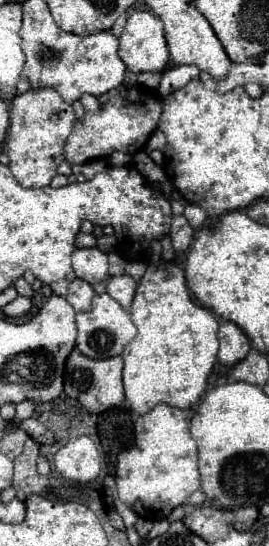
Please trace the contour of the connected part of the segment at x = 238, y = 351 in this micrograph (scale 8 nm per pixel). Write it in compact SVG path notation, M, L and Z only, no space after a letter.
M229 319L221 321L219 344L217 354L219 363L231 367L253 349L253 343L247 337L247 333L235 321L229 321Z

